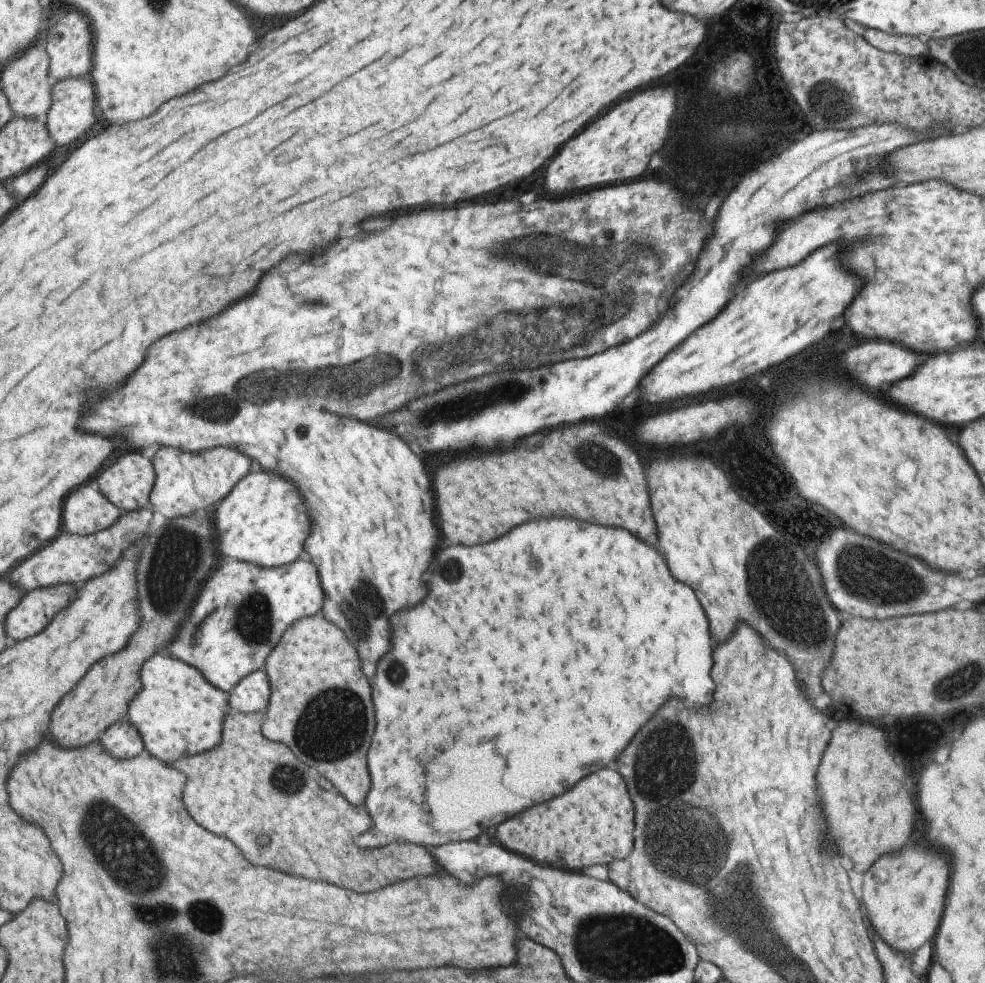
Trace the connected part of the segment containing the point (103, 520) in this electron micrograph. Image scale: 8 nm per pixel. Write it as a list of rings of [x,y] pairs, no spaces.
[[[97,480],[77,488],[63,510],[63,528],[71,534],[97,534],[113,526],[119,518],[119,508],[103,496]]]

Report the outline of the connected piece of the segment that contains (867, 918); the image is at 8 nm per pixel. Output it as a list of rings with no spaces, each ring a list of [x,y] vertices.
[[[909,846],[907,850],[901,850],[893,856],[881,856],[863,874],[861,894],[859,894],[859,904],[865,912],[863,924],[867,928],[873,928],[873,932],[879,938],[883,938],[883,942],[889,948],[893,948],[897,952],[905,952],[905,954],[915,954],[915,950],[923,942],[927,942],[939,926],[939,918],[941,918],[941,912],[943,912],[945,890],[947,890],[947,860],[941,854],[925,850],[925,848]]]

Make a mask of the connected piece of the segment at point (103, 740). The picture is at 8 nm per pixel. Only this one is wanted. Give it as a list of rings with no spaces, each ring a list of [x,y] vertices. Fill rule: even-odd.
[[[123,718],[119,724],[111,726],[97,742],[109,756],[115,756],[119,760],[129,760],[129,758],[135,760],[145,750],[137,728],[133,728],[127,722],[127,718]]]

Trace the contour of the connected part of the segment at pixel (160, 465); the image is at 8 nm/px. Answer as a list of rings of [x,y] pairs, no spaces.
[[[159,448],[153,456],[153,464],[157,482],[149,508],[167,520],[187,518],[197,512],[213,512],[253,472],[251,458],[233,448],[215,448],[201,454],[181,452],[179,448]]]

